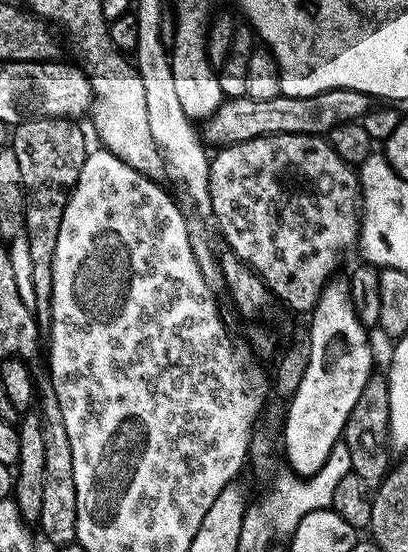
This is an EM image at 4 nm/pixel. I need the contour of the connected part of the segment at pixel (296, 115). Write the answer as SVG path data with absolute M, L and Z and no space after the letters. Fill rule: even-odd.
M327 89L309 97L279 96L255 101L253 97L229 97L220 102L202 125L202 137L209 146L223 147L249 141L255 137L293 133L294 135L327 135L334 127L359 121L373 108L373 98L353 89ZM212 144L212 145L211 145Z

